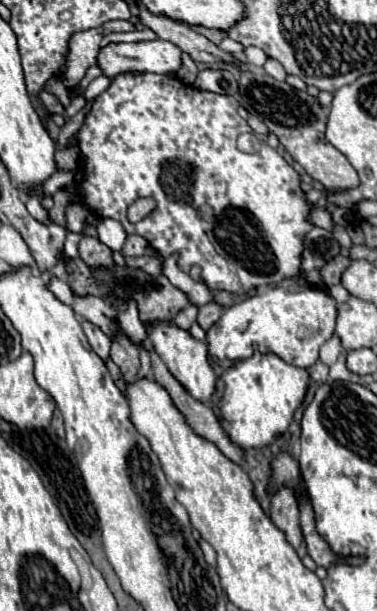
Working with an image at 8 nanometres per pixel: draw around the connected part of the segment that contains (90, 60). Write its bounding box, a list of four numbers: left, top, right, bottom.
[62,21,134,87]

